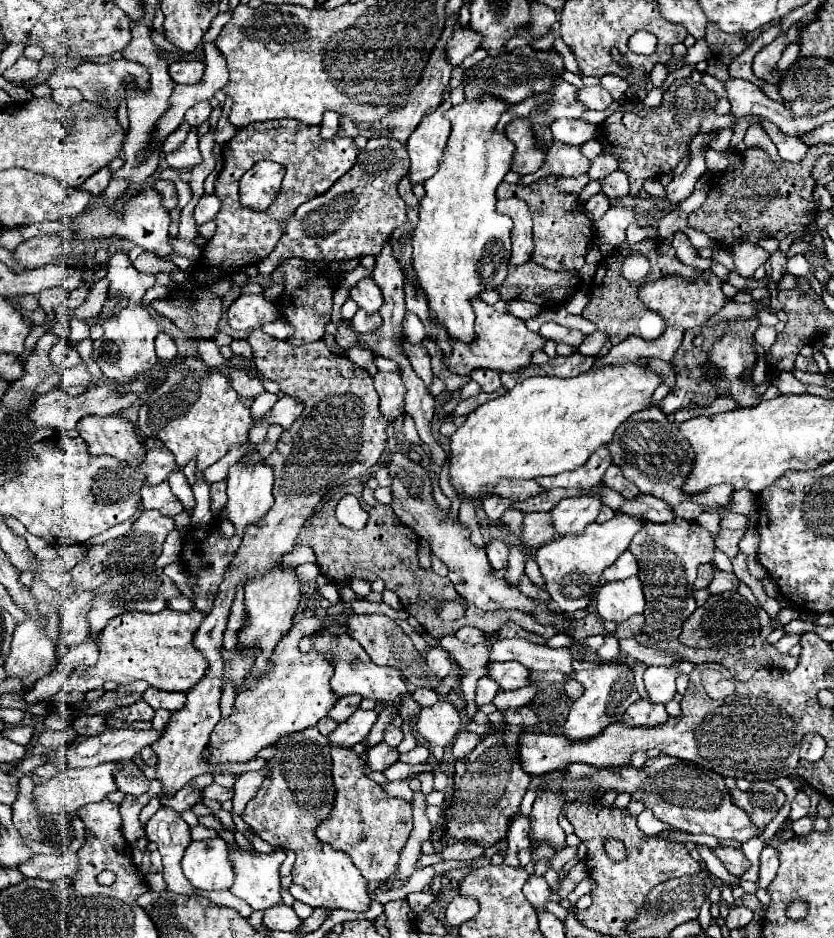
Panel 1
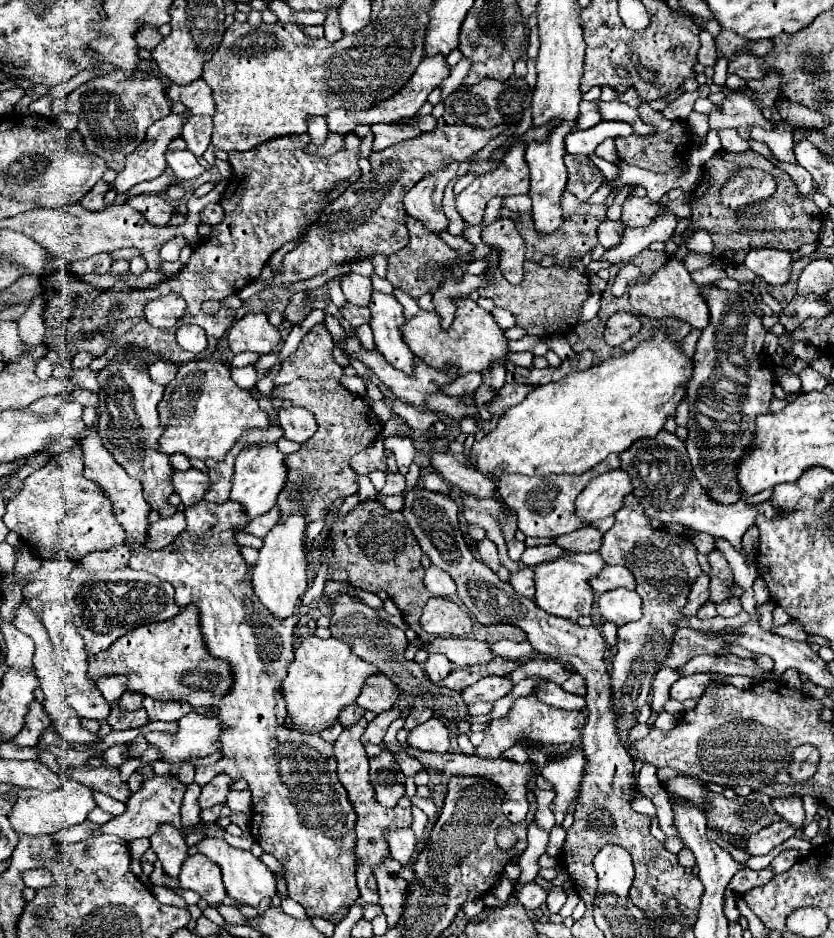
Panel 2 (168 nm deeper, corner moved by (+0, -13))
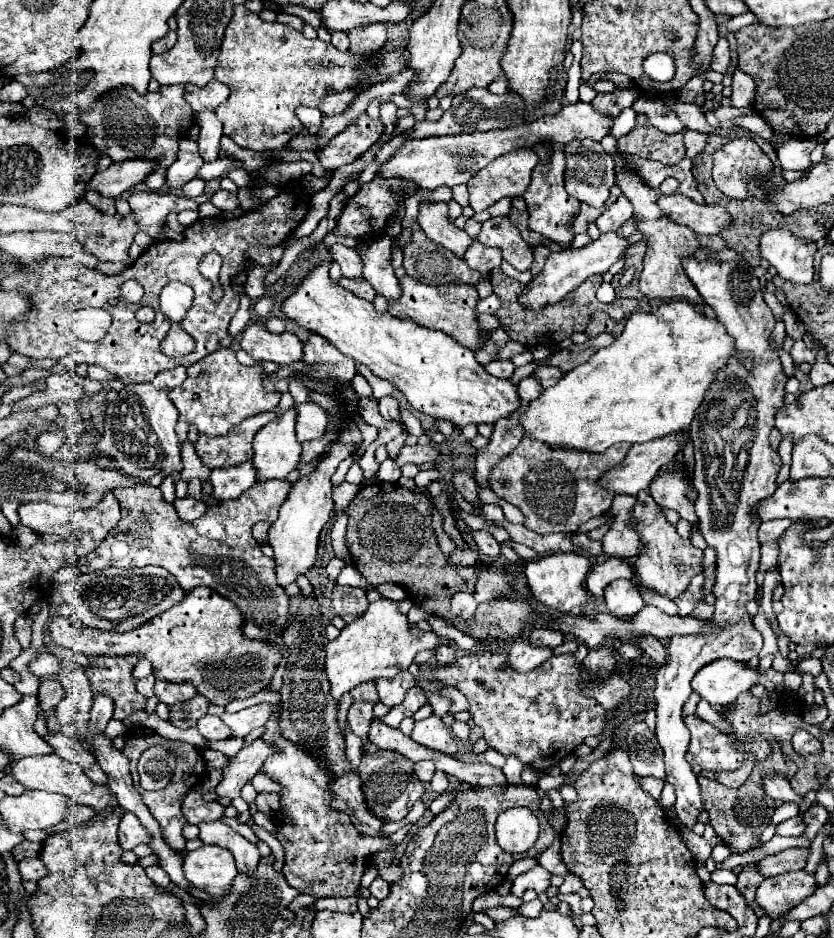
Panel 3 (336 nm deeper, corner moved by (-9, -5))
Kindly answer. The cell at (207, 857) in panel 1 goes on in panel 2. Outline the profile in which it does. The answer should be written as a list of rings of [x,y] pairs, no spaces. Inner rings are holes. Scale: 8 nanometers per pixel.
[[[199,852],[195,856],[187,856],[183,862],[179,884],[183,890],[197,892],[209,904],[219,904],[227,896],[221,880],[221,868],[217,868],[217,864]]]

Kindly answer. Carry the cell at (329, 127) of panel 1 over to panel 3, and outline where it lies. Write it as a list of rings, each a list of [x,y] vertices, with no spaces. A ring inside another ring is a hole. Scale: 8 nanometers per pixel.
[[[298,106],[296,108],[298,118],[302,120],[302,124],[306,126],[306,130],[310,134],[318,134],[322,128],[322,112],[318,108],[308,108],[308,106]]]

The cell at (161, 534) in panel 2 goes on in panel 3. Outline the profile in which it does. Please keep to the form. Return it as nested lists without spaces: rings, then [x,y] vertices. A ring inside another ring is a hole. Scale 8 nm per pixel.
[[[182,498],[182,500],[174,500],[174,508],[180,516],[180,520],[184,522],[192,522],[196,518],[200,518],[204,512],[206,512],[206,504],[200,502],[200,500],[194,500],[194,498]]]

